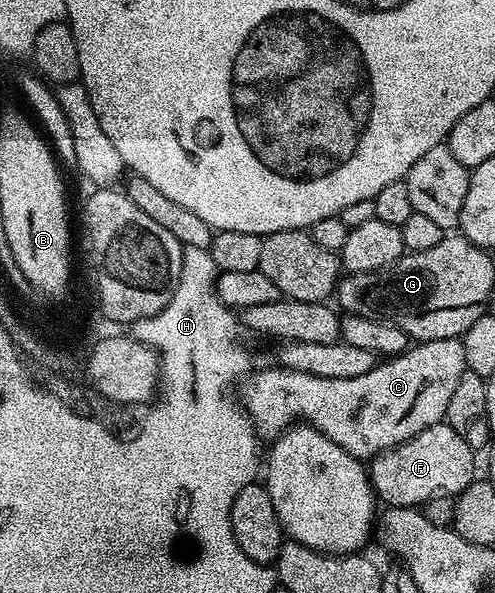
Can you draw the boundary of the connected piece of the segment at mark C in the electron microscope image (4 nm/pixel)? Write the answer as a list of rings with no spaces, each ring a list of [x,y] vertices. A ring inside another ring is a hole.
[[[435,339],[429,343],[423,341],[417,342],[415,345],[409,346],[403,355],[385,358],[383,361],[377,362],[374,369],[370,369],[370,373],[362,373],[362,377],[346,377],[345,379],[335,379],[334,377],[316,377],[310,373],[298,373],[291,371],[279,365],[271,365],[265,371],[249,374],[243,380],[242,386],[238,391],[238,398],[248,416],[252,418],[252,424],[256,426],[257,432],[261,436],[269,435],[275,437],[287,431],[289,427],[296,424],[310,425],[314,429],[318,429],[326,437],[330,437],[330,441],[334,441],[334,445],[338,445],[342,449],[346,449],[346,453],[350,453],[355,459],[361,461],[371,461],[377,455],[383,455],[386,451],[391,451],[398,444],[404,443],[408,439],[413,439],[418,433],[422,433],[422,429],[430,429],[430,425],[441,422],[446,413],[446,405],[450,405],[450,396],[454,393],[454,389],[458,385],[458,377],[462,377],[462,373],[466,370],[466,353],[464,352],[464,344],[460,339]]]

